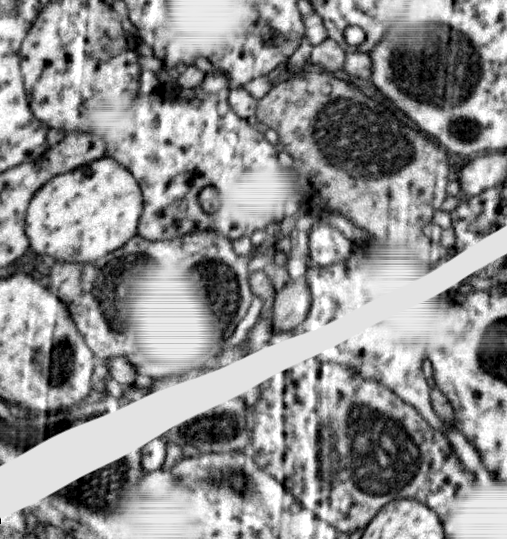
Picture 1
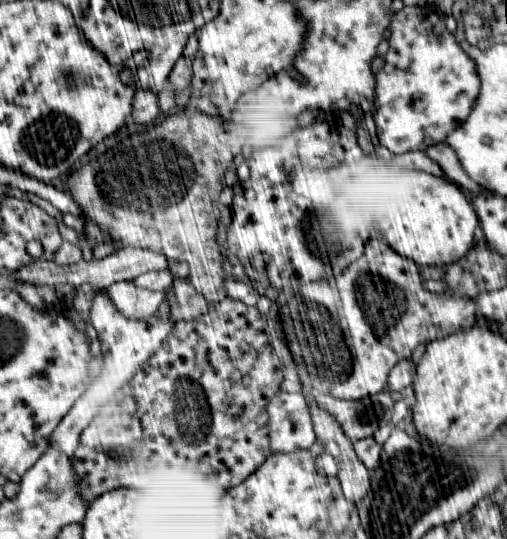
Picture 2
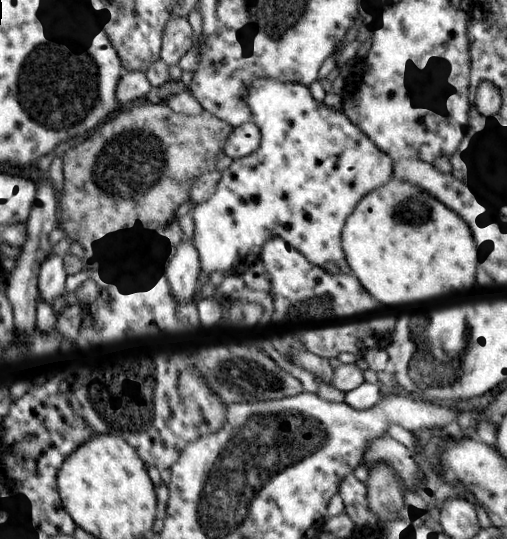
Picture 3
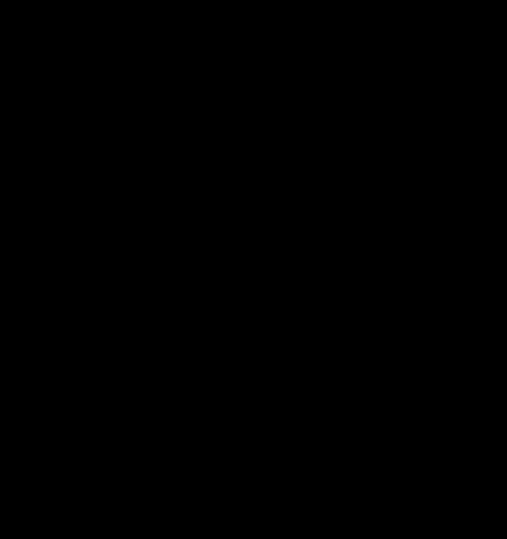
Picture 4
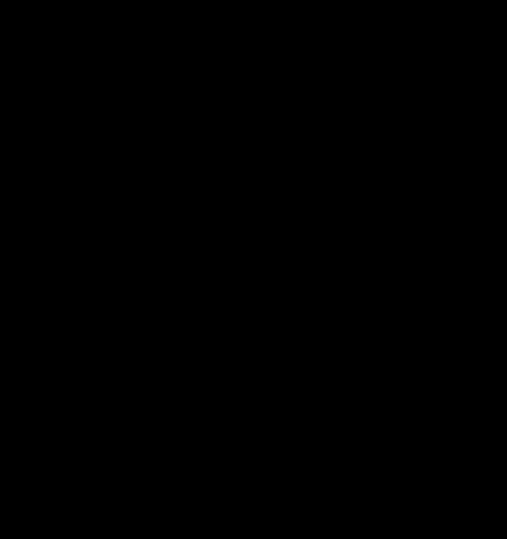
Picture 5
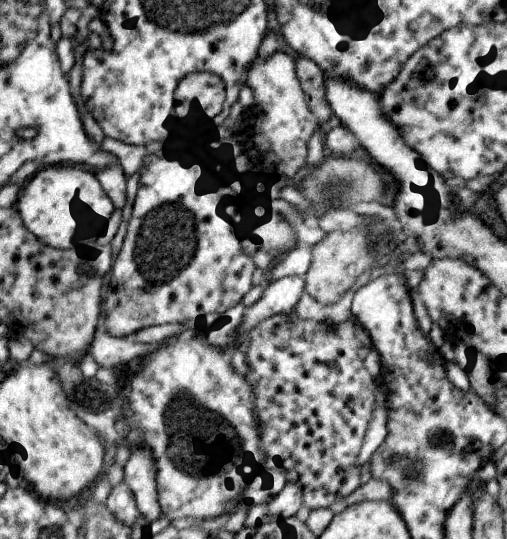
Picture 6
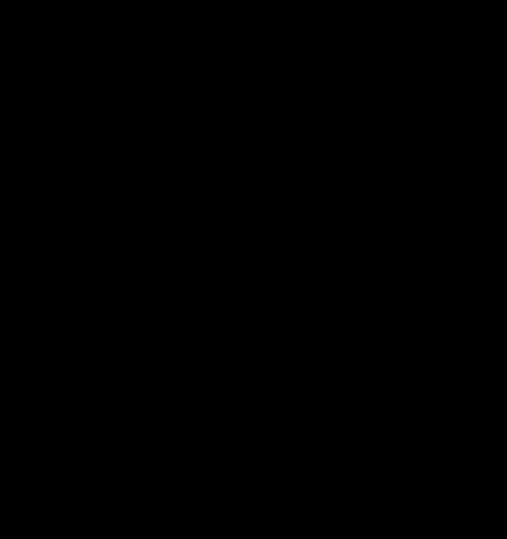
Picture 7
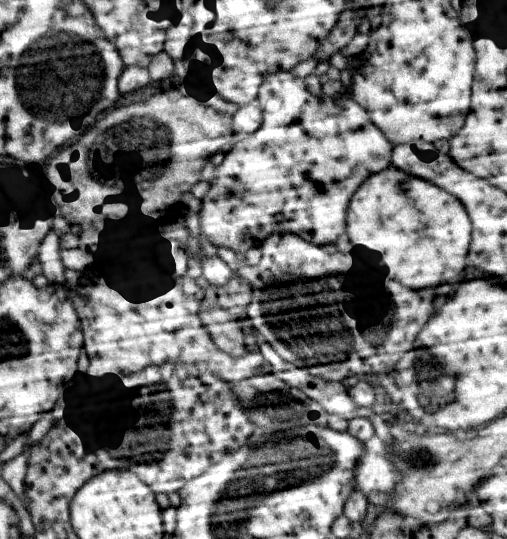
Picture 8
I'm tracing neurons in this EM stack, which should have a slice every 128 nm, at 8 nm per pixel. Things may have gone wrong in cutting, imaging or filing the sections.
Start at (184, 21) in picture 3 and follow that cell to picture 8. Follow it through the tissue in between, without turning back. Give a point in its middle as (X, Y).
(179, 36)

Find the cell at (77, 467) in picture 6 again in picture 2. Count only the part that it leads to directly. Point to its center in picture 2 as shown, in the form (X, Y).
(466, 387)

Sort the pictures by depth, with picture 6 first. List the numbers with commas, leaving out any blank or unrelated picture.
6, 2, 1, 8, 3

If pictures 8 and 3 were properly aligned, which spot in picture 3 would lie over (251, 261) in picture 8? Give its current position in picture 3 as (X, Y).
(256, 285)

